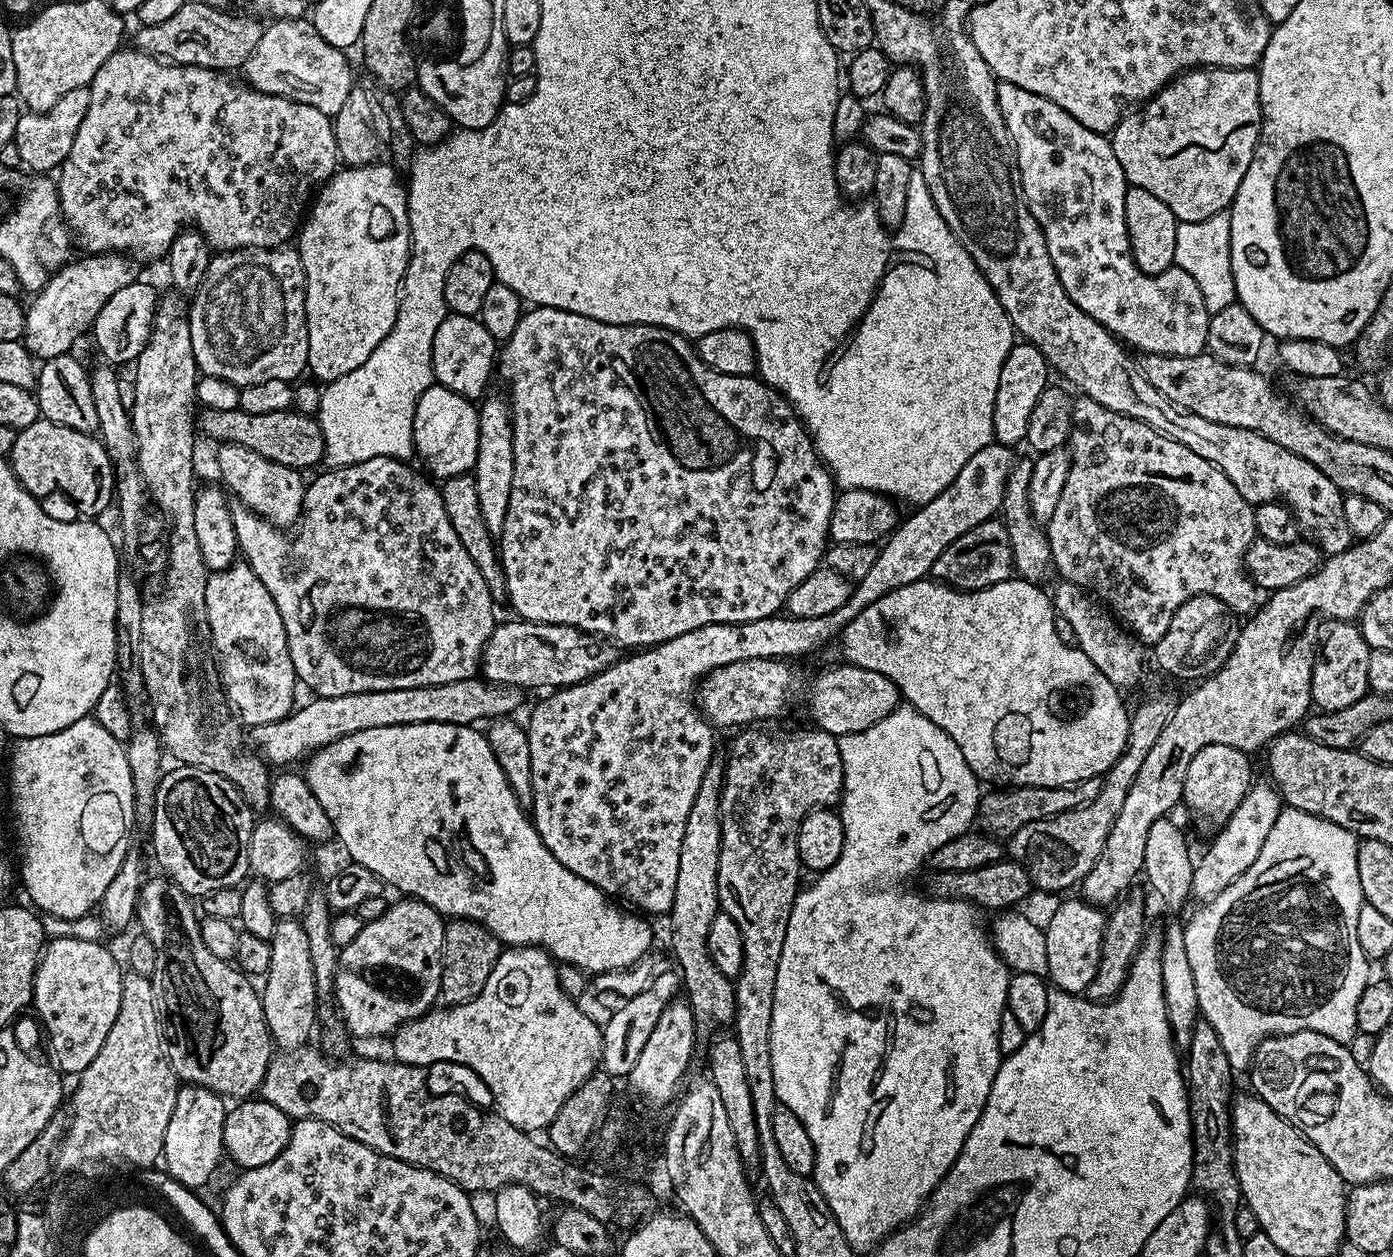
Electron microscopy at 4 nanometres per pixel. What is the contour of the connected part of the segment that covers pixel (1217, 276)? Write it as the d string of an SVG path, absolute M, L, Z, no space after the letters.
M1225 210L1202 222L1180 222L1176 226L1175 267L1190 274L1190 278L1194 278L1194 284L1202 293L1202 302L1210 314L1223 310L1225 306L1237 303L1234 270L1230 258L1231 217L1231 211Z

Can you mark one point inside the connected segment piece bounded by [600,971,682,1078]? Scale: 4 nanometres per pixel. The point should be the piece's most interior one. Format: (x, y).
(626, 1033)

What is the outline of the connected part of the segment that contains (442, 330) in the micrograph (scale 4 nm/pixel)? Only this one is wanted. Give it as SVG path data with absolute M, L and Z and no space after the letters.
M445 315L432 343L432 374L435 383L476 402L485 395L484 387L487 386L488 379L494 376L497 364L498 341L492 337L490 330L486 330L486 326L482 326L477 317Z

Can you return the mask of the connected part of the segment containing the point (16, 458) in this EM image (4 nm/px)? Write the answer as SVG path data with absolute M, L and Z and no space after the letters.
M41 418L17 431L10 463L18 482L32 496L45 498L60 491L76 503L77 513L88 518L113 507L116 474L104 441L95 435Z

